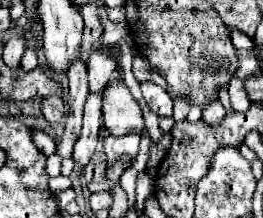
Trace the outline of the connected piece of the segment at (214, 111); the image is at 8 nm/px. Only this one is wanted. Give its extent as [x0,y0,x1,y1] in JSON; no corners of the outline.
[202,99,226,125]

